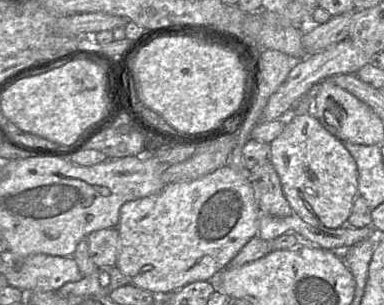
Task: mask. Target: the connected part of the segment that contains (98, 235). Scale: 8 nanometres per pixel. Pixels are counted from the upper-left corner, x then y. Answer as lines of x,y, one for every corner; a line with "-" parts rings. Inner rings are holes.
117,228
94,231
86,239
89,255
97,268
116,265
119,256
119,234

